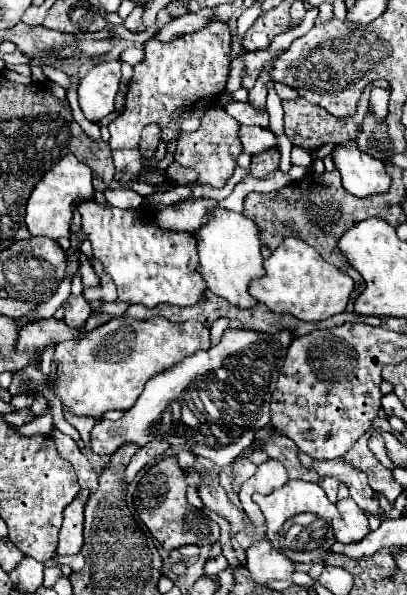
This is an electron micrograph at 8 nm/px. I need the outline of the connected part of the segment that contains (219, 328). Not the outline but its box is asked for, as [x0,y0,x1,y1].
[211,317,243,345]

